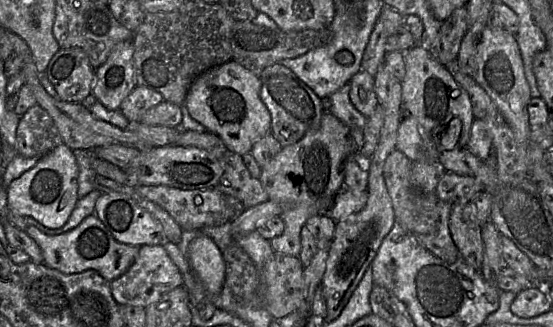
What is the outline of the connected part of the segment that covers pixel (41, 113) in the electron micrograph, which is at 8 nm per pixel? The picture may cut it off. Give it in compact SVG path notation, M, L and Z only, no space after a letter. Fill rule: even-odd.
M38 104L20 117L16 130L18 154L41 158L61 144L63 140L52 118Z

